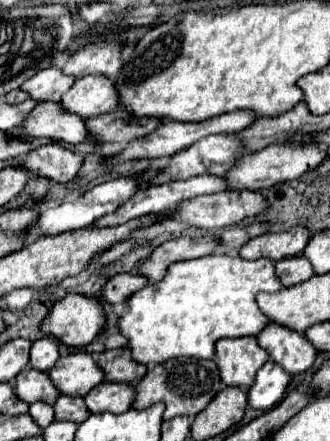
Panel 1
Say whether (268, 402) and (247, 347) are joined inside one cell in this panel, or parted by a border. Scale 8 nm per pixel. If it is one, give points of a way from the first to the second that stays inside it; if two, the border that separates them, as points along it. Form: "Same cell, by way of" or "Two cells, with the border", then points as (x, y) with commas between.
Two cells, with the border (246, 389), (253, 383), (255, 372), (257, 372), (257, 370), (264, 363), (266, 363), (266, 361), (269, 360)

